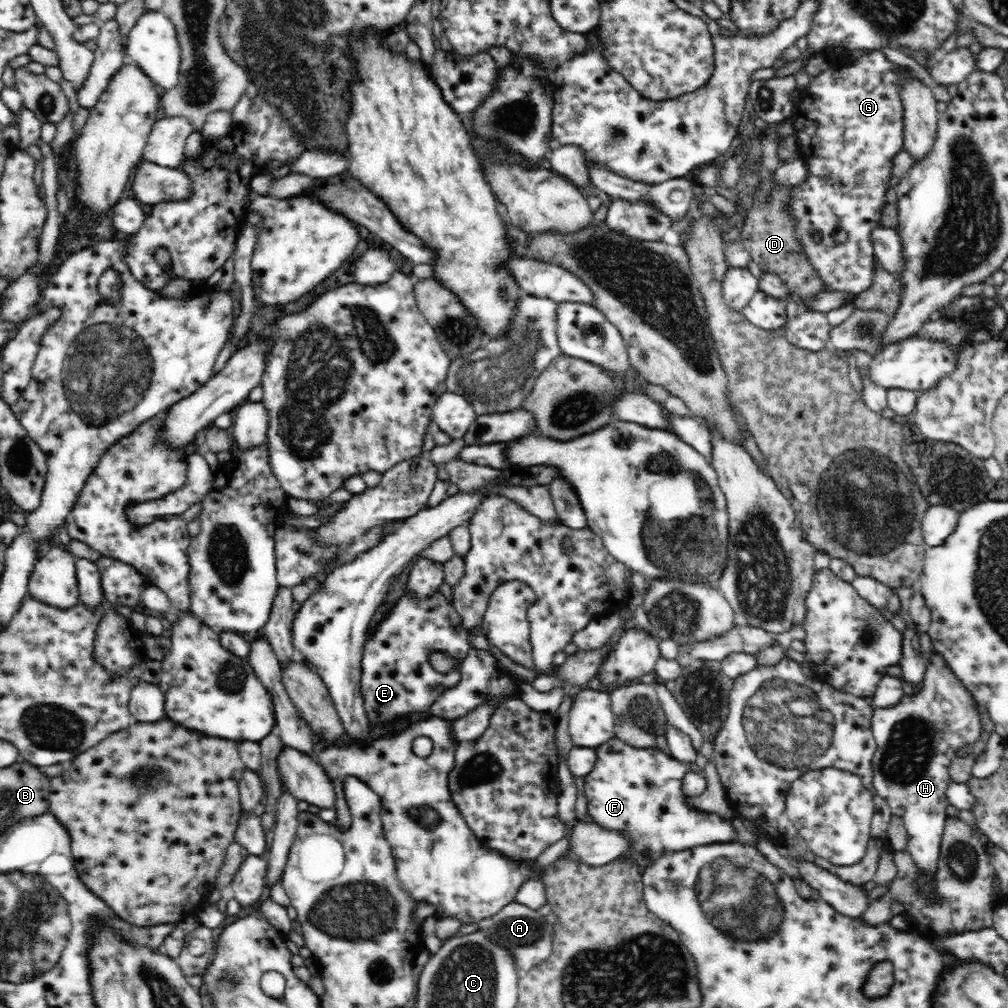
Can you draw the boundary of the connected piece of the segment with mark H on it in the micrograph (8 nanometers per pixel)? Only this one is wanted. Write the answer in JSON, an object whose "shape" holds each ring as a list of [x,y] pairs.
{"shape":[[[934,652],[929,658],[920,691],[902,697],[894,706],[875,707],[871,716],[871,729],[877,744],[874,756],[870,758],[872,785],[878,794],[886,799],[893,815],[904,822],[908,834],[907,851],[926,877],[936,872],[943,833],[949,820],[946,807],[950,803],[946,792],[952,780],[948,775],[948,767],[954,758],[958,758],[960,748],[972,746],[980,740],[980,734],[984,733],[980,726],[980,713],[974,708],[974,701],[972,693],[954,676],[942,656]]]}

